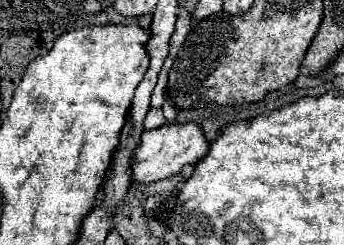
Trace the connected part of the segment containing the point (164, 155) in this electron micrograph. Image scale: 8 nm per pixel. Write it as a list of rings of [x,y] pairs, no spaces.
[[[194,122],[188,124],[166,124],[162,128],[144,132],[140,138],[140,148],[136,148],[136,156],[132,158],[132,184],[150,184],[156,180],[164,180],[176,176],[186,164],[196,164],[208,152],[208,142],[204,132]]]

